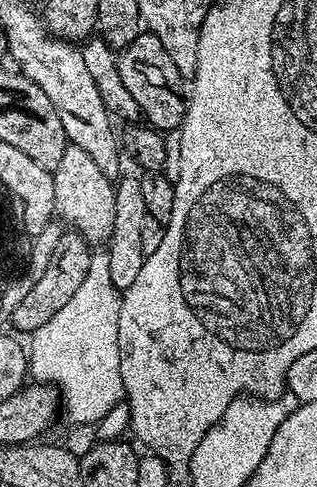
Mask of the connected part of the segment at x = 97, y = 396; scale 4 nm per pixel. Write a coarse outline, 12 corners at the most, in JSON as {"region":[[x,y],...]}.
{"region":[[95,249],[76,293],[29,335],[29,375],[64,416],[125,397],[121,293]]}

